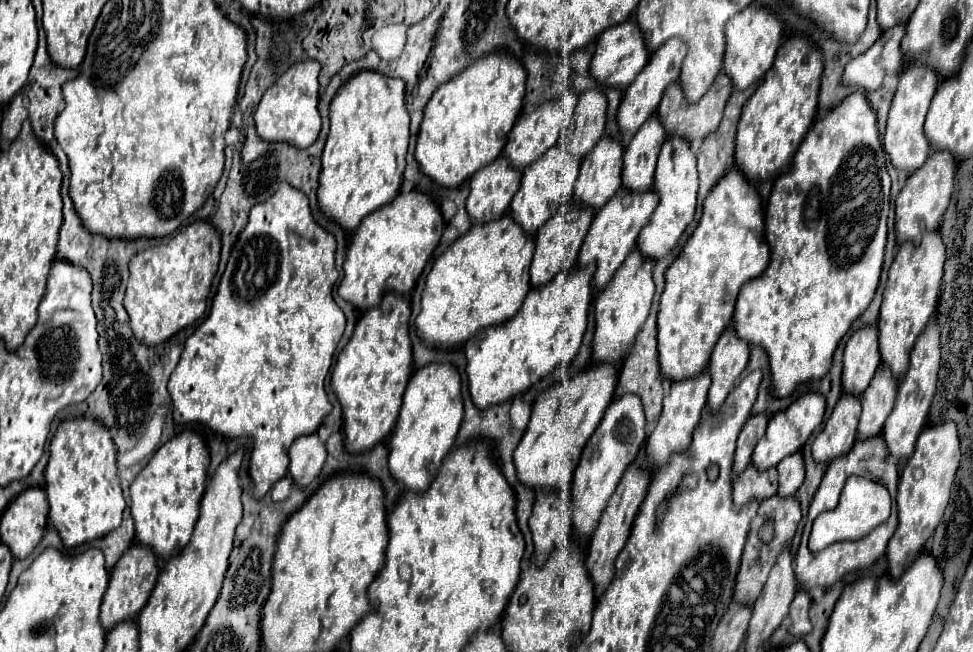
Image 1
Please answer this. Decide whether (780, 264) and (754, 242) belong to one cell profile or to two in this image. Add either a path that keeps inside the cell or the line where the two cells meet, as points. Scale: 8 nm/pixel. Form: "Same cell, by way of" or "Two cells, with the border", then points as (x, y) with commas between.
Two cells, with the border (733, 322), (736, 301), (741, 288), (753, 280), (753, 278), (763, 274), (770, 262), (770, 246), (765, 235), (764, 207)

